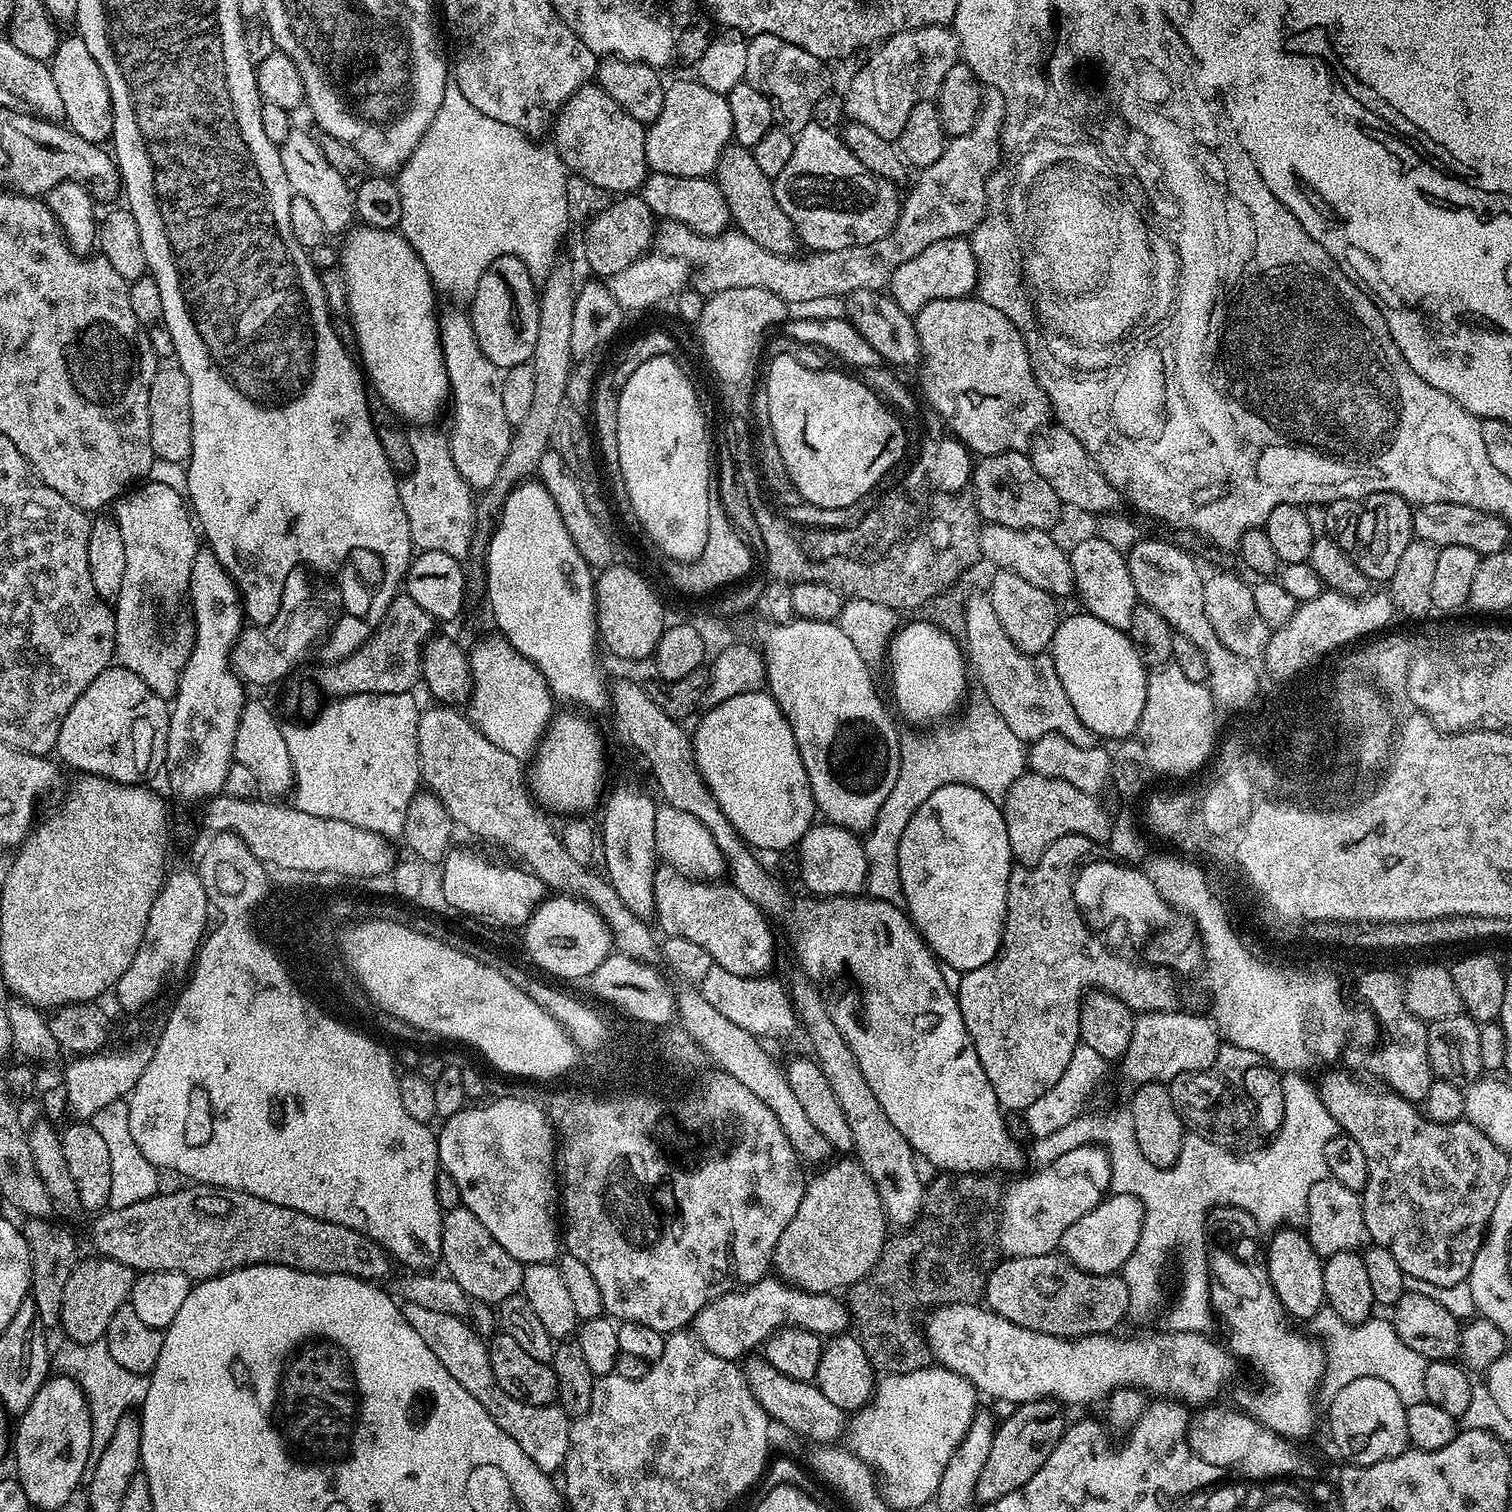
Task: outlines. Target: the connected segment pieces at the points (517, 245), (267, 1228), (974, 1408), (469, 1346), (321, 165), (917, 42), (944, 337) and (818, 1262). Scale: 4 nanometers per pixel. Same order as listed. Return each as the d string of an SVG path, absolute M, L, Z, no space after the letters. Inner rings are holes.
M455 86L444 89L444 97L438 106L438 114L434 114L426 134L420 139L418 146L410 154L406 163L400 165L394 176L396 189L402 202L398 231L408 241L408 245L416 251L416 255L426 266L428 277L432 279L433 285L439 291L441 288L442 291L453 292L456 296L471 297L478 278L482 278L486 266L490 266L490 262L494 262L499 256L518 257L528 267L534 278L543 278L553 271L555 264L552 263L556 260L556 247L560 244L560 235L564 232L564 223L569 223L570 220L566 206L566 182L570 173L564 167L560 153L556 151L555 147L548 145L547 148L546 145L540 143L544 142L533 142L518 129L506 126L506 122L494 122L494 118L486 118L486 114L474 110L474 106L470 106L470 102L466 102L466 98L462 98L462 94Z
M201 1183L188 1187L192 1188L164 1192L130 1206L109 1207L93 1215L96 1217L92 1220L92 1244L100 1251L97 1253L105 1260L131 1268L136 1274L174 1270L186 1274L193 1282L209 1280L211 1276L220 1276L236 1268L248 1268L252 1264L277 1264L299 1272L316 1272L320 1276L356 1276L359 1280L373 1282L383 1281L388 1272L388 1253L358 1230L319 1220L310 1214L266 1202L254 1194L233 1188L217 1188Z
M917 1366L910 1374L901 1376L885 1375L881 1379L884 1381L875 1385L870 1403L851 1417L850 1431L846 1436L847 1447L858 1459L864 1461L869 1469L875 1470L878 1476L880 1471L879 1479L882 1481L884 1499L898 1510L920 1508L927 1500L931 1501L935 1497L943 1471L958 1450L963 1436L970 1428L971 1420L978 1411L978 1389L975 1384L971 1384L960 1373L952 1372L943 1366L928 1367Z
M410 1303L403 1305L404 1317L410 1326L414 1326L414 1331L434 1350L434 1358L450 1370L450 1378L462 1382L466 1386L466 1391L474 1394L478 1402L522 1446L526 1458L534 1462L542 1471L549 1474L556 1474L563 1469L564 1459L568 1457L568 1447L570 1446L570 1421L568 1415L560 1409L559 1403L553 1402L542 1406L530 1406L518 1398L510 1398L502 1386L494 1378L494 1370L490 1366L488 1357L488 1345L478 1335L477 1329L471 1323L465 1322L461 1317L450 1314L437 1314L434 1310L426 1310L426 1306L414 1306Z
M292 130L278 147L282 170L286 170L286 178L293 193L314 205L314 211L318 213L325 233L343 233L354 220L354 192L349 181L344 180L342 174L338 174L338 170L334 170L334 166L326 162L326 158L322 158L322 150L313 135L307 136L304 132Z
M931 24L925 28L910 28L906 32L896 32L888 37L887 40L883 41L875 51L876 50L877 52L869 58L868 64L862 65L861 68L853 74L852 81L848 84L848 93L844 96L844 108L848 111L848 114L846 114L848 120L862 122L862 126L870 126L870 130L874 130L882 138L896 142L899 141L902 129L906 126L906 118L910 118L910 110L914 110L914 106L918 106L918 102L933 99L942 86L942 78L946 78L946 70L950 70L950 66L954 66L961 59L960 43L958 42L955 31L953 31L951 27L943 24Z
M942 298L926 302L914 319L924 364L920 384L929 406L948 423L952 431L949 433L980 458L1003 452L1027 453L1038 433L1049 427L1053 410L1048 395L1040 388L1028 347L1014 322L1010 322L1002 310L994 310L994 306L978 298Z
M840 1158L840 1161L831 1164L825 1165L822 1172L807 1179L798 1212L782 1230L773 1252L772 1264L775 1271L776 1268L778 1270L777 1275L805 1292L830 1294L838 1291L838 1288L842 1290L860 1283L880 1260L881 1250L888 1238L887 1216L868 1173L852 1158Z

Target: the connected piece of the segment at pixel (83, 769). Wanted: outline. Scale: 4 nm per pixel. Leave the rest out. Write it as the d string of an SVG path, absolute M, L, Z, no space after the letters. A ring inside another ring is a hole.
M110 666L86 686L84 693L70 706L70 710L60 721L56 738L55 755L60 755L66 763L80 774L104 776L120 784L140 784L143 776L152 768L152 763L163 761L168 741L168 714L170 708L165 697L154 694L142 678L129 668Z

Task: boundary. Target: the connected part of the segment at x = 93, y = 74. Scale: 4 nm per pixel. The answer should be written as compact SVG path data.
M78 34L65 35L52 55L50 67L58 95L62 97L62 110L67 127L74 134L86 138L92 144L103 145L112 134L112 106L108 103L106 78L94 62L94 54Z

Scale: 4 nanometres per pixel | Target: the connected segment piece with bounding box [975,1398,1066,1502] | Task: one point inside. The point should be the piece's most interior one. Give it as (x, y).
(1022, 1442)

